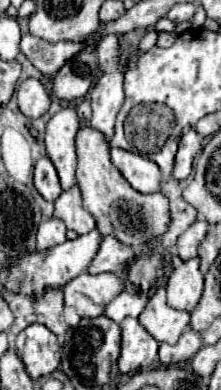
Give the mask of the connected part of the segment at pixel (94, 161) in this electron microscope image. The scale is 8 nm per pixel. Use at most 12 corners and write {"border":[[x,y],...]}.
{"border":[[83,126],[77,182],[101,234],[131,246],[171,224],[161,192],[131,188]]}

